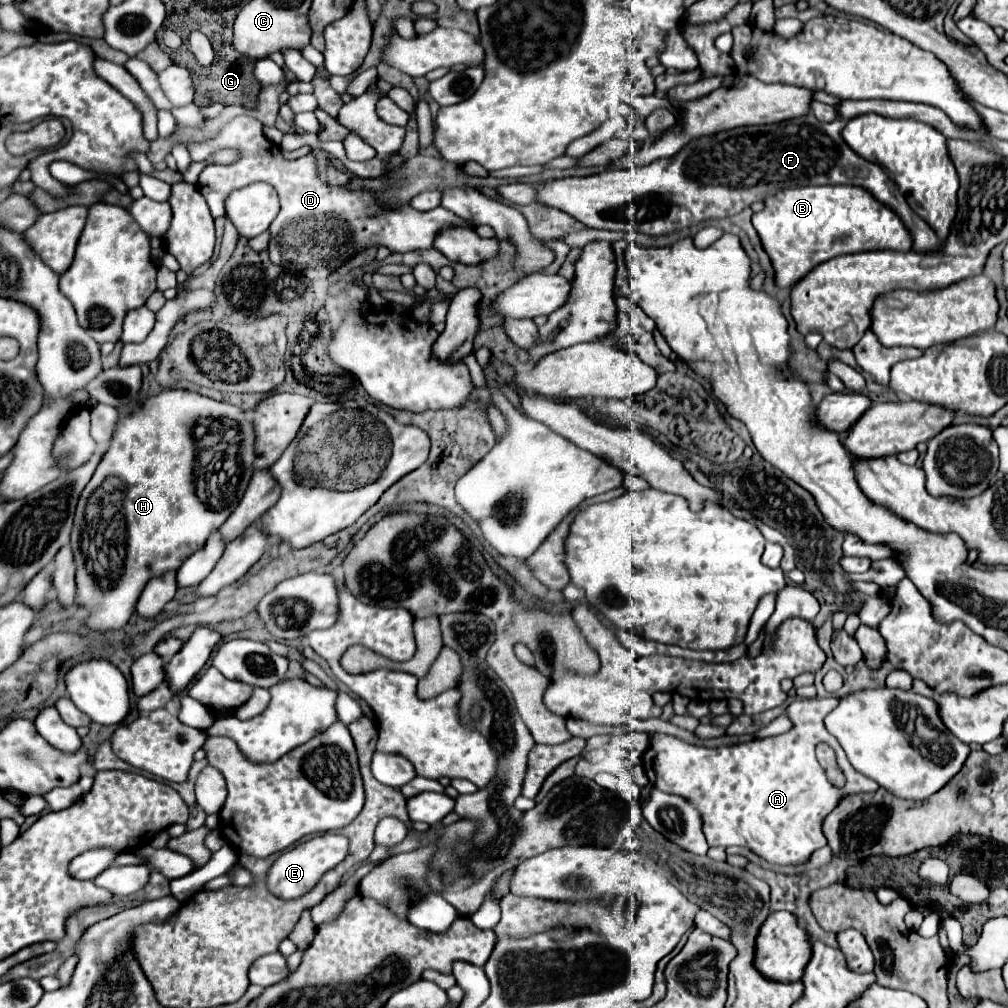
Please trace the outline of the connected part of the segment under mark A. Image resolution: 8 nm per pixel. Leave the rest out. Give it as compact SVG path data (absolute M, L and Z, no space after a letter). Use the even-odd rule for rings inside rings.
M838 697L825 698L825 700L801 698L793 704L789 704L789 708L785 710L785 714L793 722L789 732L785 732L781 736L771 736L771 738L755 740L755 742L741 742L741 744L733 744L733 746L719 746L719 748L693 746L693 744L683 742L681 738L653 732L653 734L649 734L647 754L643 754L643 770L655 788L659 788L661 792L667 792L667 794L681 796L699 810L701 822L703 822L703 834L707 836L707 842L711 846L723 846L723 848L745 846L751 852L755 852L757 856L761 856L763 860L767 860L769 864L781 864L781 866L807 864L811 860L813 852L827 846L827 840L821 832L821 824L823 824L825 816L829 812L833 812L833 808L837 808L837 804L849 794L879 790L879 786L873 780L861 776L849 764L843 748L835 744L835 738L831 740L829 732L825 732L823 718L838 703ZM817 742L827 742L829 746L835 748L837 762L841 764L841 770L845 772L845 778L847 778L843 788L833 786L827 780L825 770L819 766L819 762L815 758Z

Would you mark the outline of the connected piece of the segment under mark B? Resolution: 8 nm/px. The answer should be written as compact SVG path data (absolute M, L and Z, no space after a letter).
M803 186L781 190L765 198L765 208L753 214L753 226L763 250L771 258L779 288L791 288L811 268L835 256L871 250L911 250L911 236L899 216L857 186Z

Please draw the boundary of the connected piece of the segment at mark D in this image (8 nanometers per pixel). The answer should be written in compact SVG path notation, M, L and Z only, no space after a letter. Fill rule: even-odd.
M237 116L233 118L219 134L217 138L203 142L203 144L189 144L189 152L193 162L205 160L209 154L213 154L219 148L237 148L241 152L241 158L231 164L231 166L207 166L201 174L199 174L199 182L197 188L199 192L205 196L213 218L221 218L225 216L225 200L233 190L239 190L243 186L249 186L253 182L267 182L271 184L279 198L281 198L281 212L277 214L277 218L273 220L269 232L271 232L271 244L269 244L269 256L275 264L281 264L285 268L297 270L303 276L307 276L309 280L313 278L327 278L337 266L341 266L349 256L361 252L363 248L377 244L377 246L387 246L391 252L409 252L409 250L423 250L423 248L433 248L433 242L437 238L437 234L445 228L453 228L453 226L469 226L473 228L473 224L469 224L467 220L455 216L453 212L445 210L443 206L437 206L433 210L427 212L417 212L415 208L409 208L409 204L399 206L395 210L383 210L381 206L375 202L375 198L369 192L363 190L345 190L341 186L329 186L323 180L319 180L317 176L317 166L315 166L315 158L313 154L307 154L299 160L285 160L281 156L281 150L277 144L273 144L271 140L267 140L263 136L263 124L251 116Z

